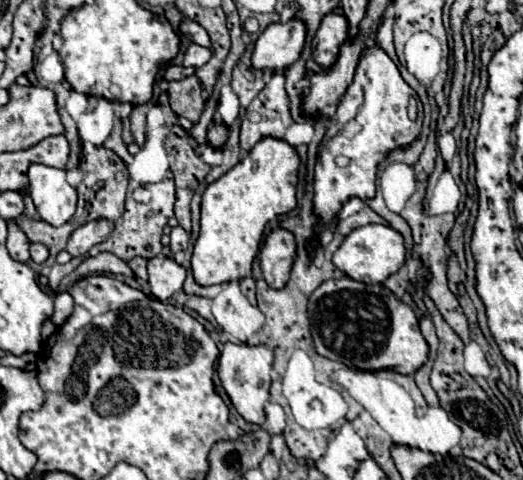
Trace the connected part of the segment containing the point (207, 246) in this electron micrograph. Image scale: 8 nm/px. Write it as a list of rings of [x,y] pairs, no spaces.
[[[263,136],[241,162],[205,188],[201,200],[201,232],[191,258],[195,280],[201,286],[251,276],[251,264],[267,222],[279,214],[287,214],[297,204],[297,172],[297,150],[281,138]]]

